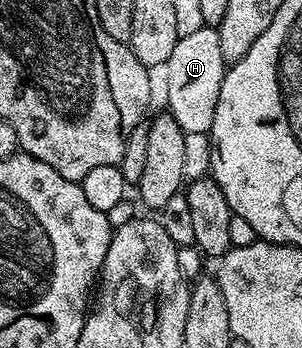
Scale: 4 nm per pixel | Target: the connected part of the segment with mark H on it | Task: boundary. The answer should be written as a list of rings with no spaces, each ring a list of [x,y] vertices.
[[[203,26],[190,35],[180,37],[177,46],[163,66],[167,81],[168,110],[188,136],[208,134],[216,115],[217,98],[227,70],[221,55],[221,41],[214,26]]]

